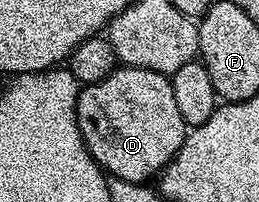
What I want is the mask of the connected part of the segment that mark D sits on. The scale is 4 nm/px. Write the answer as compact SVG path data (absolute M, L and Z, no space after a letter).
M124 65L103 77L103 81L86 83L78 90L77 124L102 171L138 184L148 184L160 176L179 153L187 134L187 124L175 105L170 76Z

